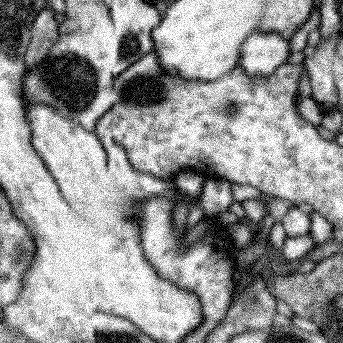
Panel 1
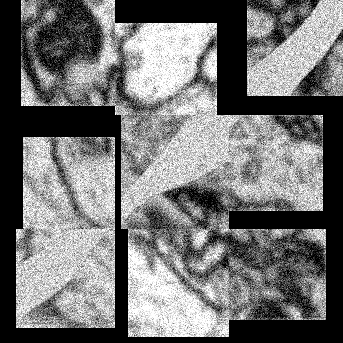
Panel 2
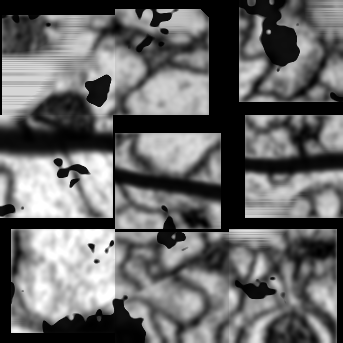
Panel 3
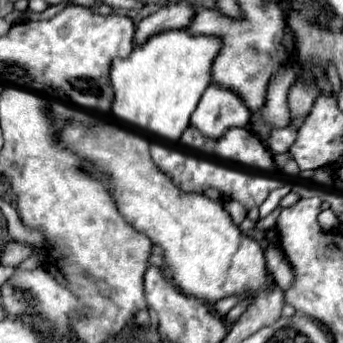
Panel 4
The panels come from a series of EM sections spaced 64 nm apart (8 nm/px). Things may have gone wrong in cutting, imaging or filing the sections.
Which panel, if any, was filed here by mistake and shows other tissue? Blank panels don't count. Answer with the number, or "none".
none

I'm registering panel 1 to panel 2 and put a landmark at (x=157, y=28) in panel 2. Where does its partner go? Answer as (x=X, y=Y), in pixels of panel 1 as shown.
(x=180, y=20)

